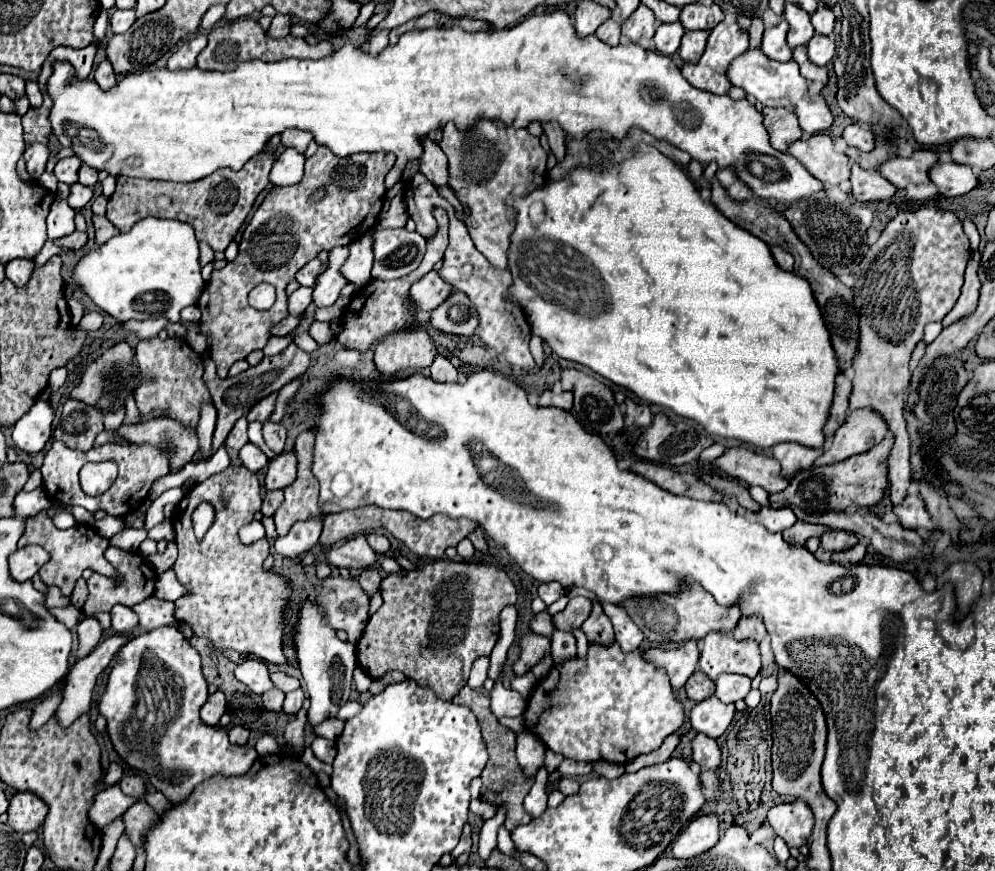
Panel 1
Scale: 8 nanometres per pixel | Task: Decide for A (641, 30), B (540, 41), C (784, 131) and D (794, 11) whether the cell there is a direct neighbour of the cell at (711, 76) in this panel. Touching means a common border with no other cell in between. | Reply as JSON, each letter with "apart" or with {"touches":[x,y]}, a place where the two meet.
{"A":"apart","B":{"touches":[699,87]},"C":"apart","D":"apart"}

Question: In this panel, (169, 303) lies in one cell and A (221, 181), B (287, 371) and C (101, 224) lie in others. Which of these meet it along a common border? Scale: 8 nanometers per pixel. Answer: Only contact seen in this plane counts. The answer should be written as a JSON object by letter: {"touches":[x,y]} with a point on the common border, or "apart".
{"A":{"touches":[165,218]},"B":"apart","C":{"touches":[109,239]}}

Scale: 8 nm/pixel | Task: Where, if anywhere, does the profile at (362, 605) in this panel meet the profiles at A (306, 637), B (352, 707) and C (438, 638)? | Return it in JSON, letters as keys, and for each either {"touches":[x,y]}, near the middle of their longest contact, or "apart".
{"A":{"touches":[323,615]},"B":"apart","C":{"touches":[362,630]}}

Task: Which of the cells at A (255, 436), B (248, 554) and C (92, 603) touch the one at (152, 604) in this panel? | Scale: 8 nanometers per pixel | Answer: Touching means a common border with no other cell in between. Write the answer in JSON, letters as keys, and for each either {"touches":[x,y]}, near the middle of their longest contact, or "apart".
{"A":"apart","B":{"touches":[174,614]},"C":{"touches":[142,600]}}

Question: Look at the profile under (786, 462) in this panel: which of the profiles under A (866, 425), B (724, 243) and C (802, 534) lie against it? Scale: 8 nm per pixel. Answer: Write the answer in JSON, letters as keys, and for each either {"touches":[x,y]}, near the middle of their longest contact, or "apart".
{"A":{"touches":[819,457]},"B":{"touches":[796,443]},"C":"apart"}

